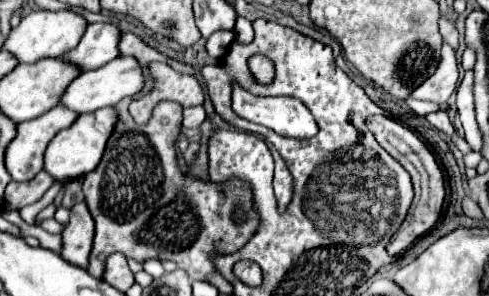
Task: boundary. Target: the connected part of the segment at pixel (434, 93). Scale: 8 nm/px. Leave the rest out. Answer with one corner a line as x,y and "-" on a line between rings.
445,43
437,71
429,79
425,79
411,93
411,97
443,105
453,95
457,87
457,77
459,77
459,71
457,71
457,61
455,61
455,51

